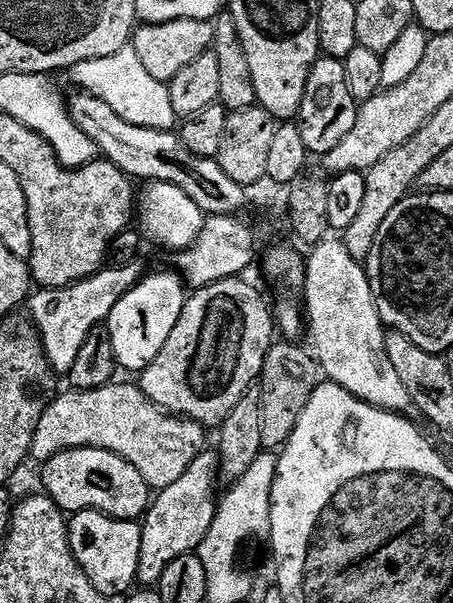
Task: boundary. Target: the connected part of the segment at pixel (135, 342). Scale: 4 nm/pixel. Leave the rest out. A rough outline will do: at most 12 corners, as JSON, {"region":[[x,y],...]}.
{"region":[[146,273],[109,314],[122,371],[146,370],[183,312],[180,273]]}

